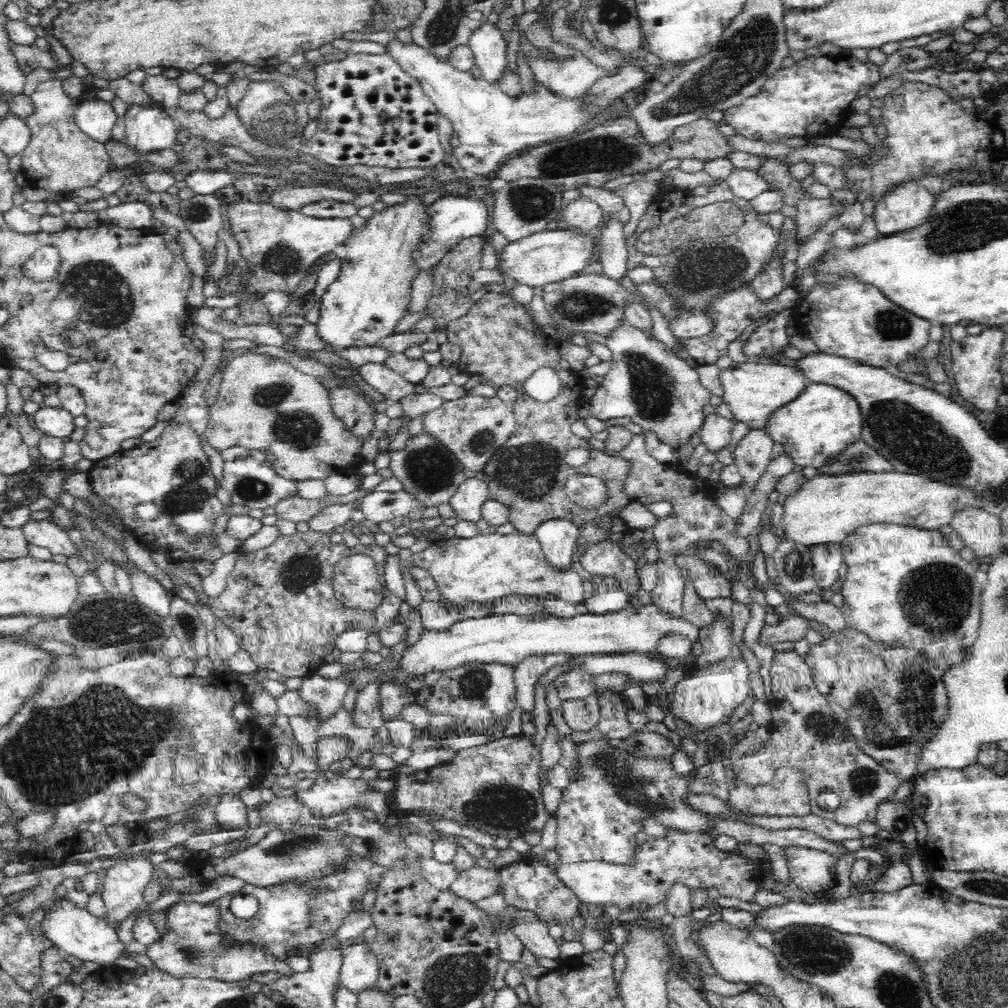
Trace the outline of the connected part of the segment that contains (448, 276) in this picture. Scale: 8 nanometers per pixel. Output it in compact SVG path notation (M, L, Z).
M482 235L462 239L440 259L440 262L436 263L436 266L432 267L432 294L426 302L426 314L422 318L434 320L433 332L444 332L452 320L464 316L470 310L472 298L468 286L474 280L474 272L481 268L480 258L482 258L484 244L486 240Z

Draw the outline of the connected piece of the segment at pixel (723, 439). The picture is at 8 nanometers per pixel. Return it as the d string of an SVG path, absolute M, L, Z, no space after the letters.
M716 413L708 414L699 432L700 444L704 444L708 452L720 452L726 449L732 438L732 424L734 419Z

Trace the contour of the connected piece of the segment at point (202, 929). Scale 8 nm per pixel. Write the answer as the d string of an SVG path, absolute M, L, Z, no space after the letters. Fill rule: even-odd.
M178 902L167 909L168 935L152 943L145 953L153 961L155 968L175 978L200 978L224 983L238 983L258 972L278 973L282 978L291 978L295 971L287 964L276 960L263 948L253 948L244 944L242 948L224 943L217 932L217 911L207 904Z

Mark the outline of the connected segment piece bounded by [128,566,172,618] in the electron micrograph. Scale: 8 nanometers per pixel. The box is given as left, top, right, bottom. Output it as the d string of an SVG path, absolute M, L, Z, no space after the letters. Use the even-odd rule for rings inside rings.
M136 566L128 568L128 576L130 576L130 584L132 584L131 593L138 599L138 602L166 618L172 594L166 591L162 582L158 582L154 575L150 575Z

